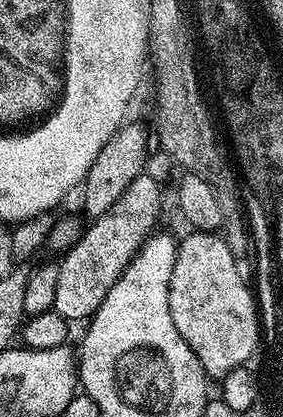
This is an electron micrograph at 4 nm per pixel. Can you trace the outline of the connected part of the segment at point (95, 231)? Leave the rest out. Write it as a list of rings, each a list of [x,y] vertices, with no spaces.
[[[145,172],[139,174],[124,188],[116,204],[112,204],[104,216],[93,219],[89,223],[90,227],[86,231],[82,230],[73,245],[62,254],[63,258],[58,262],[56,296],[52,307],[61,318],[71,323],[81,323],[98,310],[112,284],[121,276],[124,268],[128,268],[139,248],[155,231],[154,224],[162,210],[162,189],[152,176]]]

